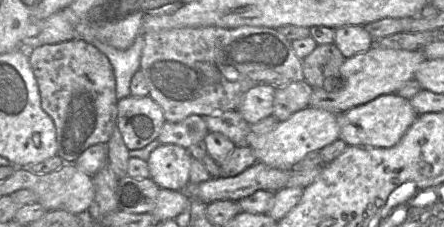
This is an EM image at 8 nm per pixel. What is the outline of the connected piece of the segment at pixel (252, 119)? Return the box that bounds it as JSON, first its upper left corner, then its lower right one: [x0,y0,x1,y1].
[238,84,276,125]

